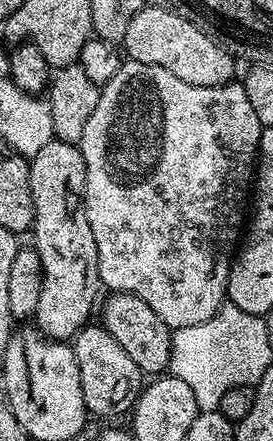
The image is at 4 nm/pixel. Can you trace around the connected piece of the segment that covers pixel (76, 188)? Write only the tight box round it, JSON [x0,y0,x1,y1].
[29,139,101,342]

